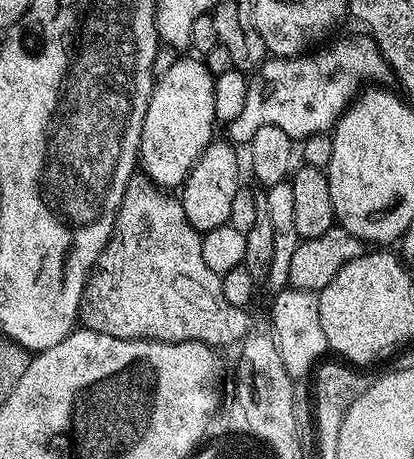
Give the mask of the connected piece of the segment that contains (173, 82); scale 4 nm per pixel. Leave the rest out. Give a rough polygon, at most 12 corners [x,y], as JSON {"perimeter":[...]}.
{"perimeter":[[177,58],[155,80],[138,163],[183,188],[213,142],[214,76]]}

